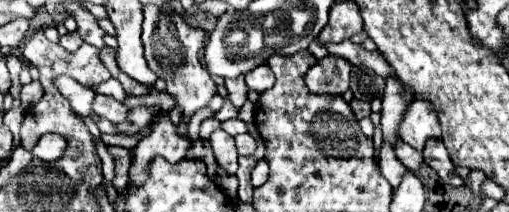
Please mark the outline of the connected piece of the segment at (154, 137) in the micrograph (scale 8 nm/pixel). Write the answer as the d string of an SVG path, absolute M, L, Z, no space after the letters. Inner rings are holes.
M164 116L132 150L134 160L130 166L130 180L134 184L144 184L150 160L154 160L154 156L164 156L166 160L170 160L170 164L176 164L184 158L190 144L190 138L180 134L178 128Z

